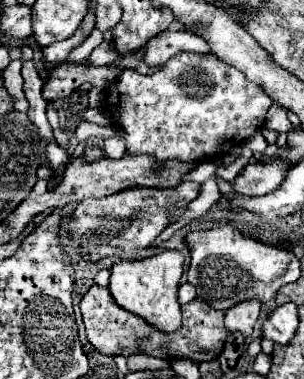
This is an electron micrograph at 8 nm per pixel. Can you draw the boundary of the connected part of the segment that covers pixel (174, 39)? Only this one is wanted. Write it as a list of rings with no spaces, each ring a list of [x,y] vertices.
[[[165,31],[159,37],[149,41],[145,49],[145,65],[159,67],[181,51],[205,53],[209,51],[209,45],[201,41],[201,37],[195,37],[193,33],[187,33],[187,31]]]

